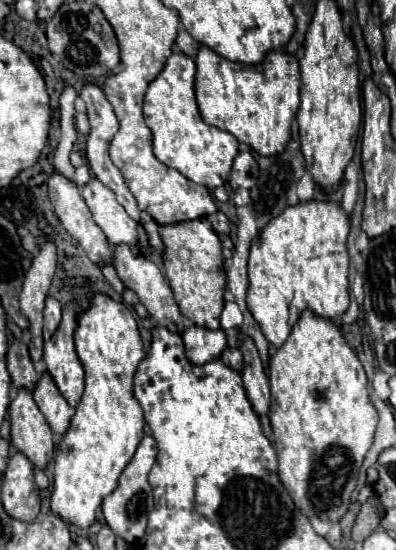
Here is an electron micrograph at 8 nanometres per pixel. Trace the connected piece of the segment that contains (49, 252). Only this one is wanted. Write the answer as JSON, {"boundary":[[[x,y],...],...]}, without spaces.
{"boundary":[[[49,241],[33,259],[31,269],[27,271],[23,291],[19,295],[21,301],[21,311],[29,319],[29,329],[31,329],[31,345],[29,353],[33,363],[39,363],[43,359],[43,307],[45,307],[45,297],[53,279],[57,267],[57,255],[55,255],[55,245]]]}

